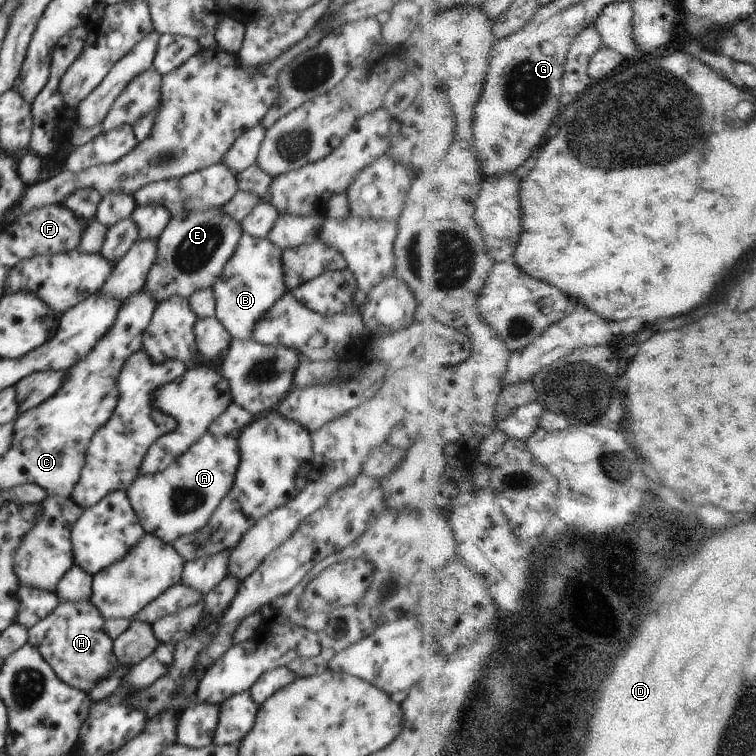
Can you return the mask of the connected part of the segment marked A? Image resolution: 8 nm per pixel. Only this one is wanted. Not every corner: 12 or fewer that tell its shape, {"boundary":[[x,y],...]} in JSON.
{"boundary":[[204,434],[178,466],[126,492],[142,529],[173,544],[232,488],[236,438]]}

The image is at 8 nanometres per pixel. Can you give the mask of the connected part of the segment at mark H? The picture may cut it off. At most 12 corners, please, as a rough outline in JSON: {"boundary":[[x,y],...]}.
{"boundary":[[89,600],[59,603],[27,630],[78,691],[114,669],[113,640]]}

